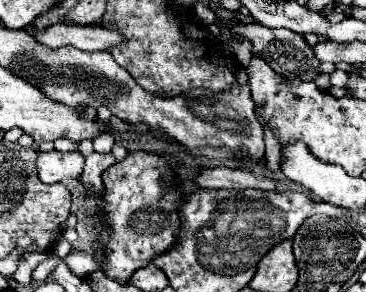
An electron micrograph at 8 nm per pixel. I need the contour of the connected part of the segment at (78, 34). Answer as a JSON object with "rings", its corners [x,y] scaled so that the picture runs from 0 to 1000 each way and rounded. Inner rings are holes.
{"rings":[[[142,82],[142,96],[120,96],[120,103],[93,103],[82,89],[82,103],[109,151],[126,151],[137,164],[202,158],[202,164],[219,164],[219,171],[262,178],[262,171],[295,171],[301,158],[317,158],[339,137],[322,110],[268,96],[268,89]]]}

